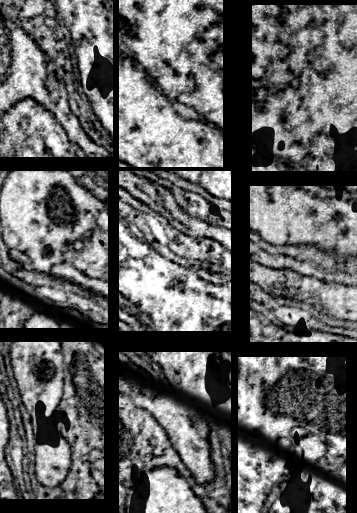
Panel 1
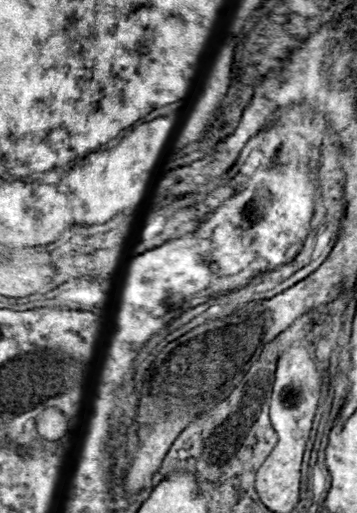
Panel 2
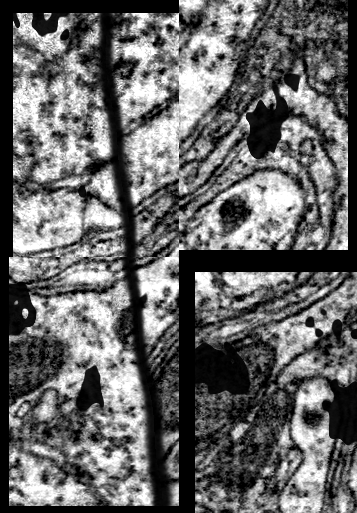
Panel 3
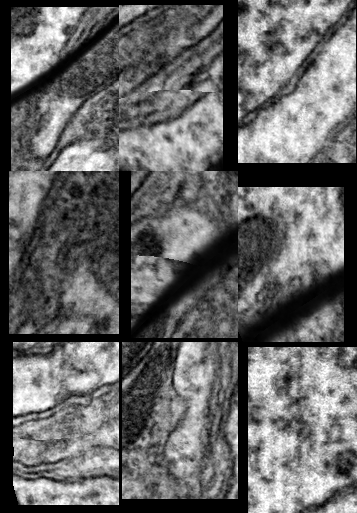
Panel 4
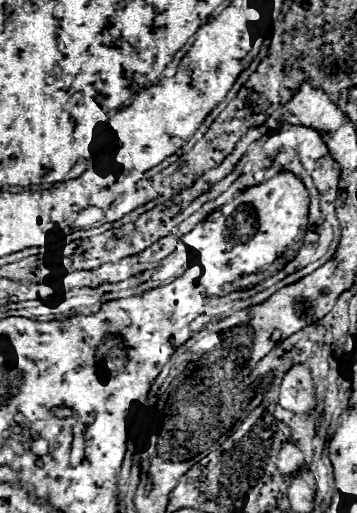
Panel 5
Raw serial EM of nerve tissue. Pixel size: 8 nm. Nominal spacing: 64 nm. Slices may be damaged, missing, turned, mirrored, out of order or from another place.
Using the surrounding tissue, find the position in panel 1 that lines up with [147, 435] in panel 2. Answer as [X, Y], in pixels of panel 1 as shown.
[197, 427]

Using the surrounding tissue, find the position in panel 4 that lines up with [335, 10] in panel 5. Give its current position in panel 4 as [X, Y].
[107, 201]

